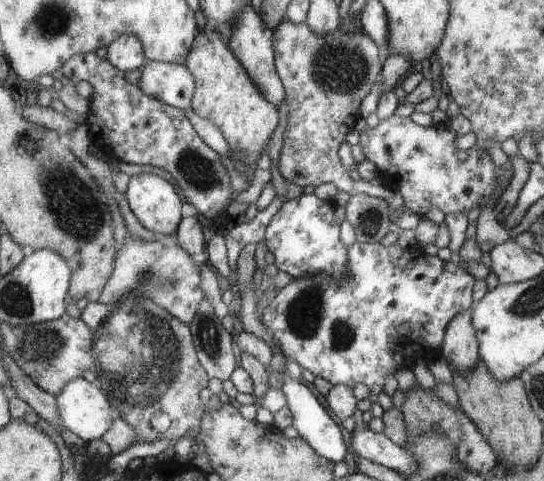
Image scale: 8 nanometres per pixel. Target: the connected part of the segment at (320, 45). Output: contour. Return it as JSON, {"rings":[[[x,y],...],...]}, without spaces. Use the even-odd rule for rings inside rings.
{"rings":[[[288,17],[273,32],[275,68],[285,89],[288,108],[278,161],[282,177],[300,187],[334,183],[348,195],[369,194],[383,198],[390,210],[402,208],[404,201],[398,189],[361,179],[354,181],[338,157],[338,147],[358,119],[362,99],[380,79],[385,58],[380,57],[377,41],[364,29],[344,33],[338,27],[328,36],[318,35],[306,21],[294,23]]]}

